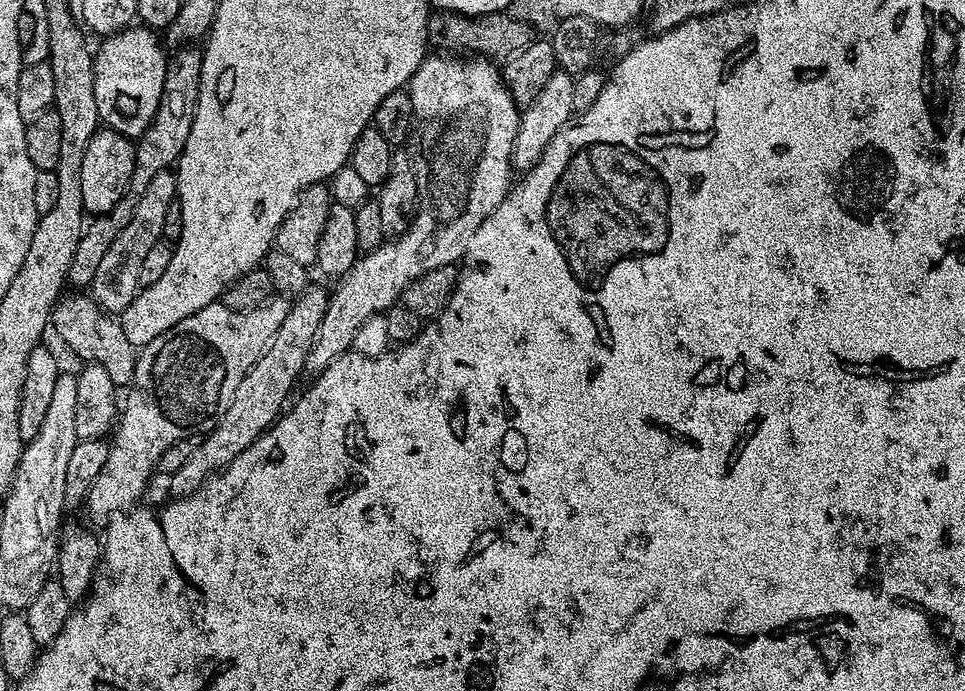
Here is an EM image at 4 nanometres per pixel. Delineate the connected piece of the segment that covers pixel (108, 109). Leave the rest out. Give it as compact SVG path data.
M129 26L122 32L115 32L113 36L103 37L99 41L100 49L95 49L92 57L92 85L94 86L94 102L98 106L101 121L111 131L119 132L122 136L139 138L148 129L162 98L164 79L166 78L166 55L152 41L153 33L140 26Z

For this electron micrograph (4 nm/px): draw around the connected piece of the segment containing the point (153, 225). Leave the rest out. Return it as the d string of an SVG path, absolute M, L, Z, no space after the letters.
M171 171L154 174L138 206L134 206L134 214L130 214L130 222L126 222L126 226L122 226L114 242L110 242L106 254L102 254L102 262L98 262L98 270L94 270L94 278L90 285L90 299L97 309L108 314L122 314L134 299L141 287L139 268L144 260L153 255L151 252L155 250L156 243L161 243L166 214L173 211L176 203L175 175Z

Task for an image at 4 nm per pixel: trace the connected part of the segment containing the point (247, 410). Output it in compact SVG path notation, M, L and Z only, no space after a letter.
M304 290L299 293L300 296L292 304L292 309L284 316L284 321L277 326L276 332L271 333L270 339L267 341L263 352L256 358L255 364L249 368L248 373L242 378L242 382L238 382L236 388L231 389L229 402L225 405L225 410L220 417L217 425L213 425L206 437L199 439L194 445L184 465L169 475L170 496L177 499L185 499L189 493L196 491L201 484L205 483L209 477L216 475L217 472L223 471L227 466L271 425L275 423L276 417L279 415L278 408L283 404L284 399L288 396L288 391L292 388L292 383L296 380L296 375L306 368L308 352L312 349L312 343L316 340L317 334L320 332L320 323L328 309L330 299L329 293L324 292L308 292Z

